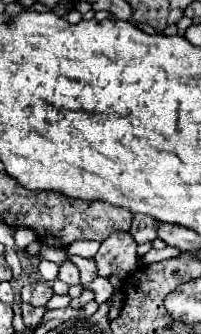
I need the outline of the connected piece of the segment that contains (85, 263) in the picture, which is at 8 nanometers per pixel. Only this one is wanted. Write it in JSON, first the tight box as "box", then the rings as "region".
{"box":[70,256,96,286],"region":[[[70,256],[70,260],[74,262],[74,266],[80,270],[80,280],[82,280],[82,286],[88,286],[96,276],[96,262],[94,258],[80,258],[80,256]]]}

